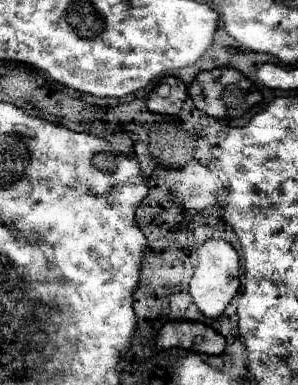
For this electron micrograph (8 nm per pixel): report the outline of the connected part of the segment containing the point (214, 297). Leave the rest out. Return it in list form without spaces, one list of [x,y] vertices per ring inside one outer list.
[[[206,240],[198,248],[198,266],[190,280],[190,294],[194,298],[194,304],[202,310],[208,318],[218,318],[234,298],[234,294],[240,288],[240,260],[238,252],[232,248],[226,240]]]

